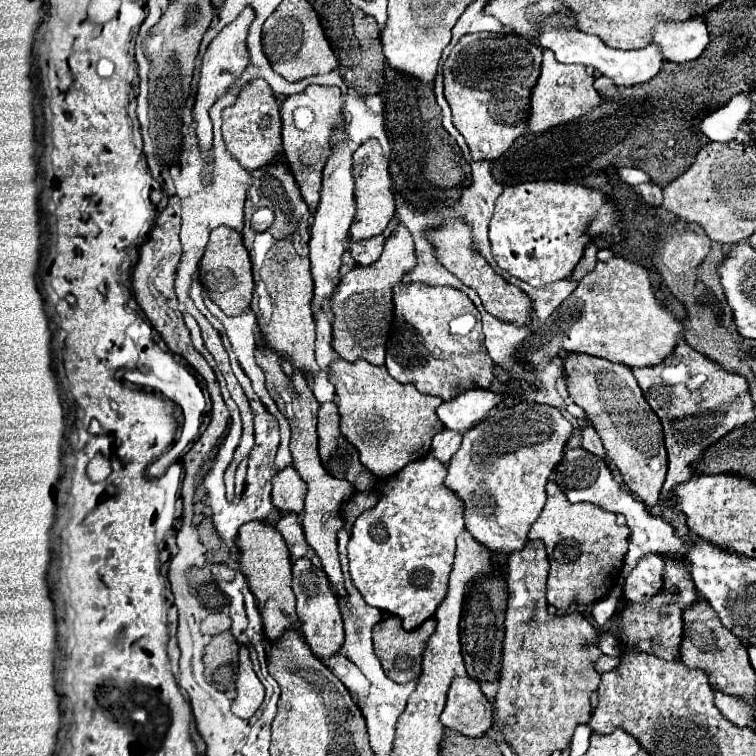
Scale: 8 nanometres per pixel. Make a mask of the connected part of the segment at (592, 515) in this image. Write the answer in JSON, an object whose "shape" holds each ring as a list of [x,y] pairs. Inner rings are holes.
{"shape":[[[551,479],[547,483],[547,503],[529,531],[529,539],[541,539],[547,547],[549,577],[547,601],[561,611],[581,605],[593,605],[603,599],[619,581],[629,543],[629,529],[617,525],[615,513],[589,503],[569,503],[565,493]]]}

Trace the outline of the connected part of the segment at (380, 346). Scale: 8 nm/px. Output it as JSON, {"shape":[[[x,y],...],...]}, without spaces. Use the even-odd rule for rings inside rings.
{"shape":[[[395,225],[393,233],[385,241],[385,249],[381,257],[367,267],[357,265],[351,269],[345,277],[341,277],[341,283],[335,287],[331,295],[331,311],[333,311],[333,339],[331,345],[343,357],[345,361],[357,361],[365,359],[371,365],[383,365],[385,363],[385,341],[387,333],[393,321],[393,301],[391,301],[391,289],[393,285],[401,283],[405,271],[415,267],[415,255],[413,255],[413,239],[407,227]]]}

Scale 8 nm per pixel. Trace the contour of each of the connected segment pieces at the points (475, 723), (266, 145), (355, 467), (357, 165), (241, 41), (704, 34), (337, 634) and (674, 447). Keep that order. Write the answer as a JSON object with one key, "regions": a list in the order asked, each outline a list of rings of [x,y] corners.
{"regions":[[[[455,677],[447,705],[441,713],[441,723],[447,729],[459,731],[467,737],[481,737],[493,725],[493,705],[483,697],[479,683],[471,677]]],[[[253,79],[243,85],[235,103],[223,111],[223,139],[233,159],[237,159],[247,171],[255,171],[257,167],[263,167],[265,163],[271,163],[283,155],[279,105],[271,87],[263,79]]],[[[333,401],[319,407],[319,455],[325,471],[337,479],[347,479],[357,491],[367,491],[375,481],[361,461],[357,449],[339,431],[339,413]]],[[[369,139],[355,149],[355,153],[353,153],[353,175],[355,175],[357,213],[355,213],[355,219],[351,223],[349,241],[361,241],[361,239],[381,235],[395,215],[395,197],[391,191],[389,163],[383,157],[383,151],[381,151],[381,145],[377,143],[377,139]]],[[[245,7],[245,11],[241,11],[241,15],[229,23],[227,27],[223,27],[223,31],[209,43],[209,47],[203,53],[203,65],[201,65],[201,73],[199,73],[199,81],[197,81],[197,95],[195,95],[195,121],[197,121],[197,137],[199,137],[199,145],[201,145],[201,153],[205,157],[213,157],[211,151],[211,141],[213,141],[213,127],[211,127],[211,119],[209,119],[209,107],[215,103],[215,99],[219,95],[223,95],[227,91],[227,87],[245,71],[247,67],[247,51],[245,51],[245,35],[247,35],[247,27],[249,21],[253,21],[253,9]]],[[[703,17],[683,23],[659,23],[653,33],[653,41],[661,47],[663,59],[673,63],[689,63],[697,59],[709,43],[709,31]]],[[[307,557],[299,559],[297,563],[293,563],[293,591],[297,595],[297,617],[301,621],[303,639],[311,647],[313,655],[325,661],[343,645],[341,611],[337,611],[337,597],[329,587],[325,571],[315,567]]],[[[683,339],[675,343],[673,353],[659,365],[643,369],[635,367],[633,375],[647,403],[659,417],[665,433],[669,471],[661,491],[661,517],[677,527],[677,535],[685,535],[685,539],[689,539],[685,519],[681,519],[681,515],[673,511],[673,505],[669,503],[669,499],[665,499],[665,495],[669,495],[671,487],[675,487],[677,483],[693,477],[693,471],[689,471],[689,463],[693,463],[693,459],[697,459],[697,455],[705,451],[705,445],[713,443],[713,439],[721,439],[721,435],[727,435],[731,429],[755,419],[755,405],[749,395],[747,379],[713,363],[709,357],[689,347]]]]}

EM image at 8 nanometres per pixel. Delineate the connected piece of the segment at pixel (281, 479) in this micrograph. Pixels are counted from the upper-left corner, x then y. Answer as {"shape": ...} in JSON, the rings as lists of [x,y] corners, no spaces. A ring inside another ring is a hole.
{"shape":[[[287,467],[285,471],[279,471],[273,477],[271,503],[275,509],[287,513],[301,513],[303,497],[305,497],[305,485],[293,467]]]}

